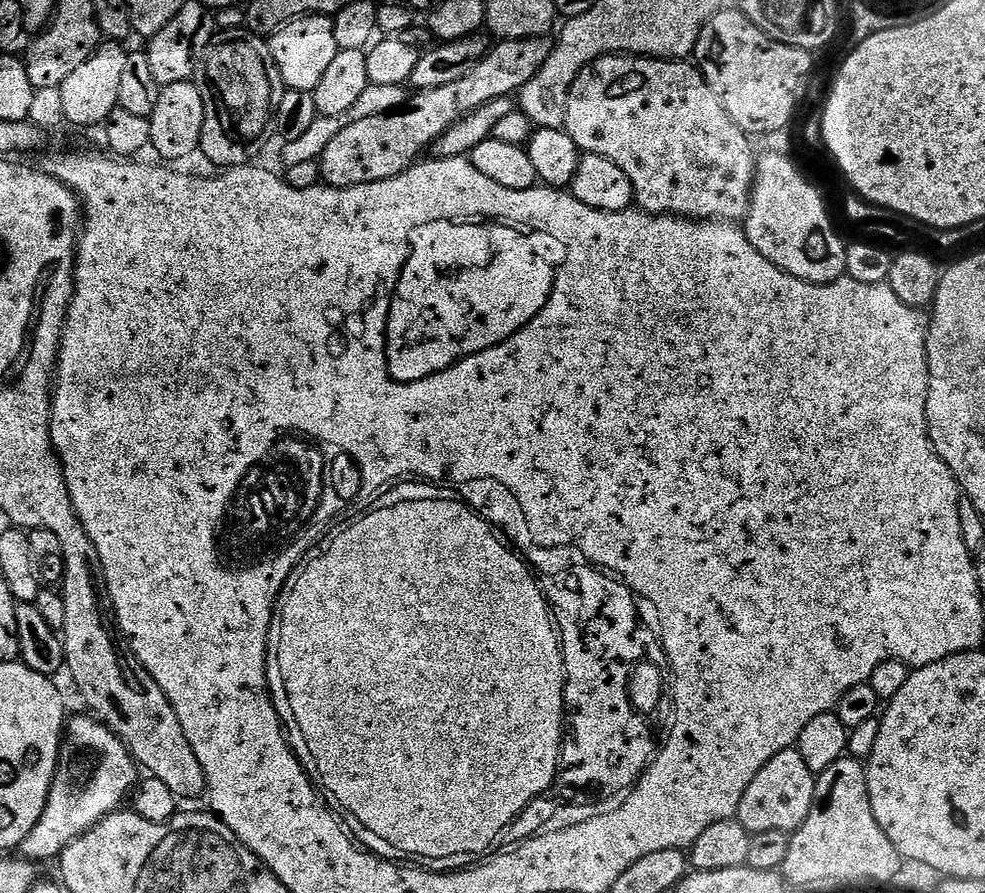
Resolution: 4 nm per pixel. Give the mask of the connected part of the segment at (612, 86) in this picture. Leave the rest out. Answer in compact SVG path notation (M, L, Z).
M627 54L604 56L590 66L586 66L586 70L582 70L582 74L578 74L578 78L572 83L572 89L568 95L568 105L564 107L564 113L566 122L563 129L570 134L570 138L574 138L581 153L601 156L614 162L614 166L618 166L618 170L622 170L622 174L626 174L626 178L630 178L630 186L634 186L636 195L635 203L643 211L657 216L683 216L689 220L723 220L725 222L740 222L747 216L752 197L752 186L756 182L758 152L752 149L751 142L753 143L753 141L750 139L749 133L742 131L734 122L734 118L730 118L730 114L726 114L726 106L722 106L722 102L718 102L718 94L714 94L714 90L710 90L706 78L695 63L682 60L654 60L651 56Z

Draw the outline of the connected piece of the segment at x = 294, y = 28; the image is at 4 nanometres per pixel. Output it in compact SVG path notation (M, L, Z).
M309 14L281 24L271 33L272 40L267 41L272 61L276 63L278 74L285 89L294 92L313 92L322 82L330 62L339 54L340 47L334 38L333 17L328 14Z

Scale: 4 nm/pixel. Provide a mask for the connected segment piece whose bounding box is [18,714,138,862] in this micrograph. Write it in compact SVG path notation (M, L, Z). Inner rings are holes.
M83 714L67 721L64 738L60 741L60 761L50 786L50 794L46 798L46 810L42 810L42 818L26 834L20 843L18 852L25 860L41 862L40 860L55 861L74 838L78 838L87 828L93 828L102 818L111 812L119 812L125 807L126 801L131 797L137 783L138 765L128 753L128 747L110 731L105 724L101 724L95 716Z

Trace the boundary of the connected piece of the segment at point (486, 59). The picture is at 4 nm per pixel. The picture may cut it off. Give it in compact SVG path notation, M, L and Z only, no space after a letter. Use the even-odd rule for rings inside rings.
M548 36L518 38L517 40L497 39L495 43L493 48L491 45L485 51L478 66L474 66L474 70L470 70L470 74L466 74L466 78L458 78L458 82L446 82L446 86L417 91L407 103L394 109L393 112L365 118L335 135L318 159L321 181L329 188L349 188L370 182L382 182L386 178L394 178L398 174L402 174L431 149L432 143L437 138L446 134L446 130L450 130L456 122L464 120L474 110L478 110L478 106L486 106L503 96L515 97L520 88L526 86L526 82L530 82L530 78L534 78L534 74L538 74L538 70L542 70L542 66L546 66L546 58L550 58L553 45L553 41Z

